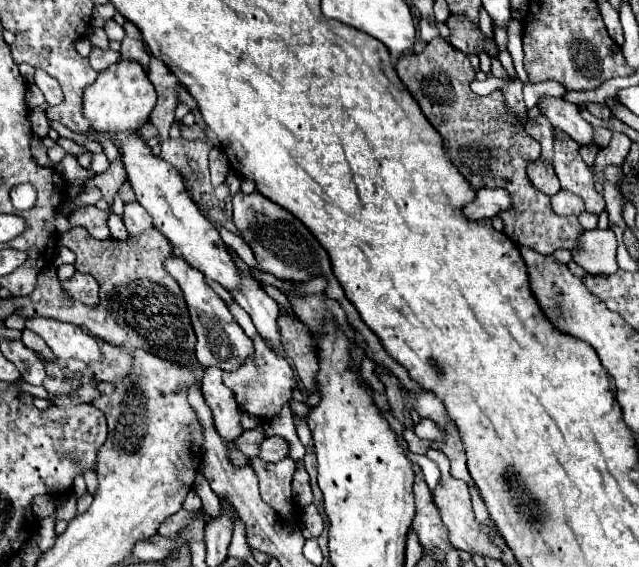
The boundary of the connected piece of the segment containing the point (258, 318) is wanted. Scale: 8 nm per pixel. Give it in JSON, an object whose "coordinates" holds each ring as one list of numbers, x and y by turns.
{"coordinates":[[243,260,237,262,237,270,243,276,241,288,233,292,235,302,251,316,257,332,267,340,267,344,275,350,275,354,287,358,285,346,281,344,281,332,277,328,277,318,279,318,279,306,277,302,267,296,263,286,249,274,247,264]]}

